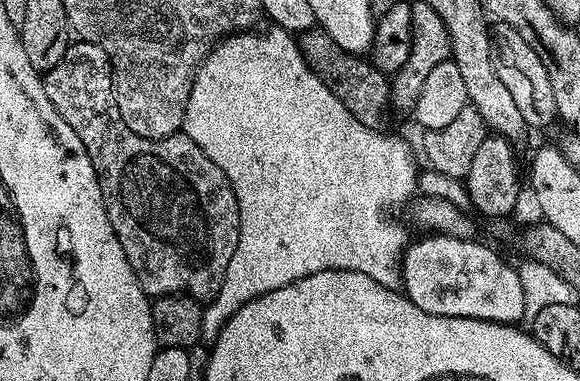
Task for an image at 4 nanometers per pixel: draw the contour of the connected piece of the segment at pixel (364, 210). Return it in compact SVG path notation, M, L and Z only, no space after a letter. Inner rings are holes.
M278 26L268 29L268 32L236 31L224 36L212 48L197 70L183 115L182 131L190 140L197 142L197 146L201 146L201 150L211 161L221 166L223 173L231 179L239 203L237 250L233 258L229 258L229 266L218 292L206 301L203 309L202 339L207 342L216 340L223 323L237 314L237 310L241 310L241 306L245 306L250 300L256 300L267 292L292 284L314 272L344 268L369 274L369 278L373 278L381 286L395 288L401 280L401 253L409 243L409 235L403 229L402 222L395 220L395 211L417 192L421 168L420 165L415 165L415 156L411 153L410 146L399 136L386 136L386 131L372 130L357 122L357 118L353 118L351 111L333 93L325 94L327 84L324 81L317 84L317 78L313 78L313 74L305 70L308 62L296 37ZM281 80L307 80L313 84L307 84L303 90L295 90L289 96L281 96ZM237 126L239 130L243 130L243 140L237 138ZM293 126L301 128L303 132L293 134ZM293 136L299 136L301 140L305 136L305 142L299 142L299 146L307 148L297 148L297 152L293 152L293 148L287 148L291 146L287 144L287 138ZM285 152L289 154L289 162L283 162ZM239 158L269 160L259 164L241 164ZM245 184L251 184L251 188L255 188L251 190L253 194L249 196L249 202ZM245 206L259 206L253 208L257 214L253 214L253 218L245 216ZM298 244L299 253L290 256L287 251Z

